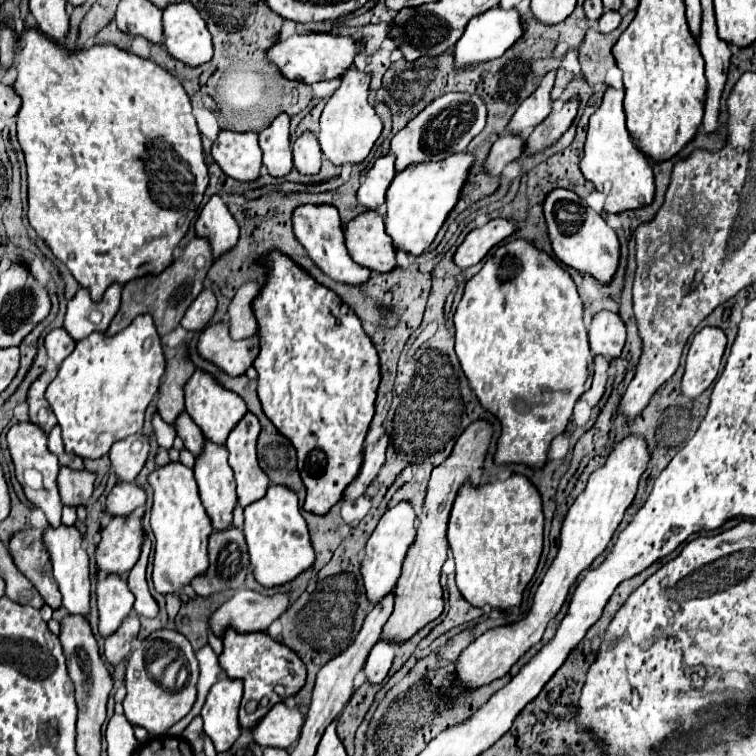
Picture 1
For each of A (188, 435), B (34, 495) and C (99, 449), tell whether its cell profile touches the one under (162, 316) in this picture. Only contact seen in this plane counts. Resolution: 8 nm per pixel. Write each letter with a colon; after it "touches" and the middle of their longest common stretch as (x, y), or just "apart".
A: apart
B: apart
C: touches (133, 320)

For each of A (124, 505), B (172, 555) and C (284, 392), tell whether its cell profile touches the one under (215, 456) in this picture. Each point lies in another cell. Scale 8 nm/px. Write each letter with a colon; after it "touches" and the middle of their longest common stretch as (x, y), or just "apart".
A: apart
B: touches (201, 499)
C: apart

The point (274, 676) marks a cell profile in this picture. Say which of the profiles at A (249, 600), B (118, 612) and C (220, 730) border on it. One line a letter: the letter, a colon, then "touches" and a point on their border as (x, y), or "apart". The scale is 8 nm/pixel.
A: touches (241, 631)
B: apart
C: touches (241, 698)

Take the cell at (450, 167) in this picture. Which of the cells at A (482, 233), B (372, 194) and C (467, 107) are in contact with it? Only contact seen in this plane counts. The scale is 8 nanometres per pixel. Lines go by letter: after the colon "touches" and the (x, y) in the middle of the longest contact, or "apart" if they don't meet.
A: apart
B: touches (387, 189)
C: touches (431, 161)

